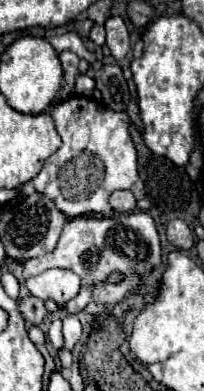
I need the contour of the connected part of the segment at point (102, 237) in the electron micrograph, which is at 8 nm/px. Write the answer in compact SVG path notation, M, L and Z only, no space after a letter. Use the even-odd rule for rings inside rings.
M129 212L125 216L115 218L73 218L65 224L61 238L53 252L45 256L31 258L23 264L23 276L35 276L49 268L69 268L73 270L83 284L99 284L111 272L123 272L125 280L117 286L101 284L93 290L93 300L97 304L117 304L127 294L131 294L139 282L139 276L149 272L151 268L159 266L161 262L161 246L159 234L155 228L153 218L147 212Z

